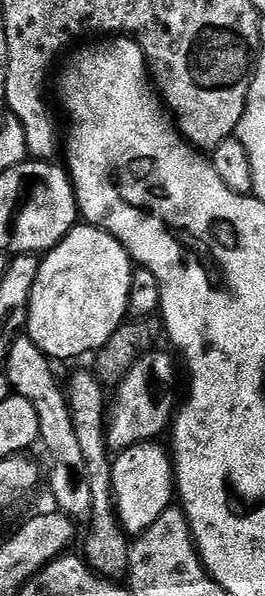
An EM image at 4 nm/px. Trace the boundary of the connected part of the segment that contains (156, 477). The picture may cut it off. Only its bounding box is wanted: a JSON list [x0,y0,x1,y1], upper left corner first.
[112,442,176,537]

